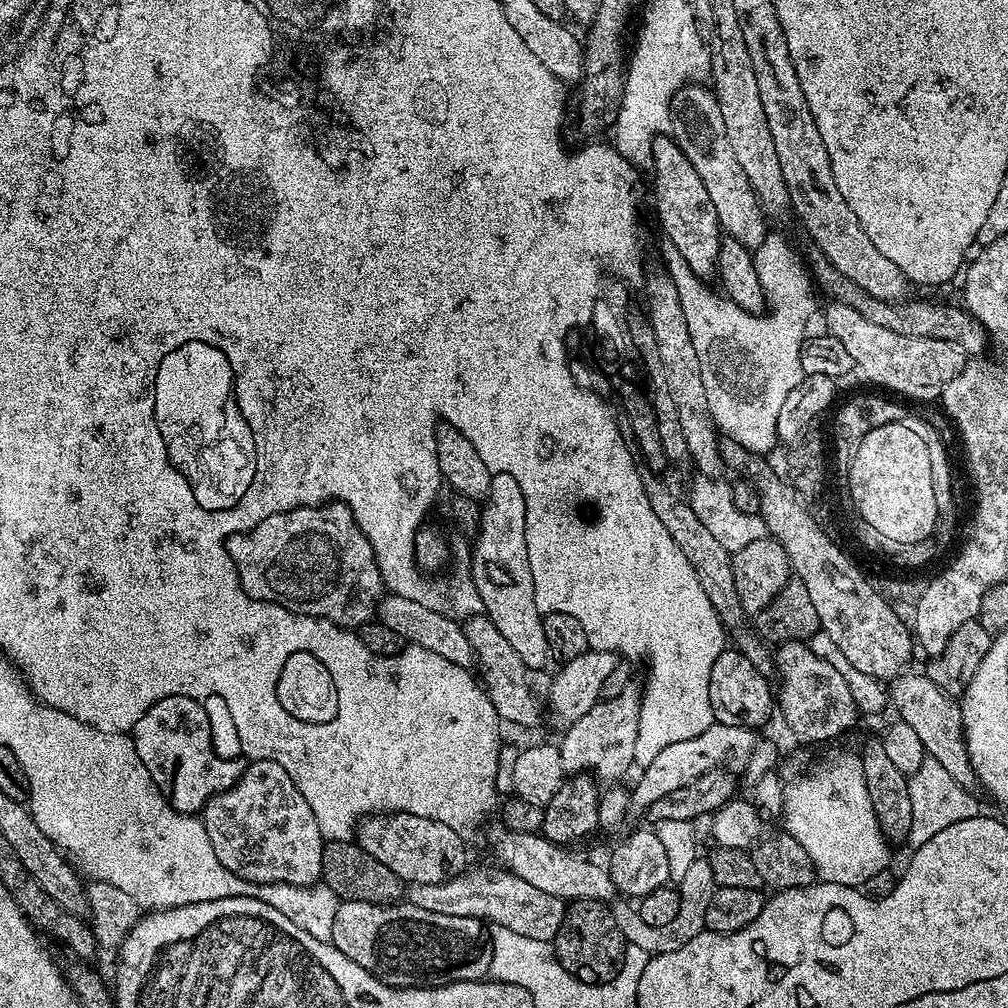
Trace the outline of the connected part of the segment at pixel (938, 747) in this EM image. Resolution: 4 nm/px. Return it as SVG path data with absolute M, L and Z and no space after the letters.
M920 674L920 676L908 675L901 675L891 681L890 684L890 704L893 709L896 707L897 713L895 715L904 720L906 726L910 726L916 731L927 755L936 758L937 762L941 763L960 787L973 791L977 787L978 781L976 772L972 768L972 761L969 758L968 747L965 745L964 719L960 717L959 707L954 703L953 697L948 696L927 674Z

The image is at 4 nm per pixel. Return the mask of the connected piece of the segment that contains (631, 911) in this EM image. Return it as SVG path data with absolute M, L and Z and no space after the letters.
M697 862L694 866L690 866L688 879L679 889L680 913L678 918L674 918L674 922L670 922L670 926L650 926L647 922L642 922L639 907L632 905L631 908L628 905L631 903L628 902L611 905L614 921L618 922L618 927L622 930L627 945L638 946L642 950L646 950L649 956L673 952L686 946L686 942L690 942L690 938L694 938L699 932L705 931L706 910L710 907L710 898L714 898L717 887L718 885L714 882L714 870L711 863Z

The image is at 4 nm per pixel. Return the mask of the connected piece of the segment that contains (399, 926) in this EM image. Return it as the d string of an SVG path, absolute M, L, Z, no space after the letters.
M340 900L336 905L330 942L342 950L350 962L358 962L358 966L394 988L434 988L437 984L451 984L453 980L482 980L489 975L492 961L489 929L476 917L434 914L407 902L375 904Z

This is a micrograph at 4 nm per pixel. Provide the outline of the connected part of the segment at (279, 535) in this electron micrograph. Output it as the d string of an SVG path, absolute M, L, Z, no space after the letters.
M325 502L310 508L291 508L288 512L272 512L270 518L255 521L250 531L228 537L226 547L247 596L255 600L269 600L304 616L331 620L349 630L359 629L361 624L375 617L376 608L386 592L374 550L366 534L362 534L352 511L339 502Z

